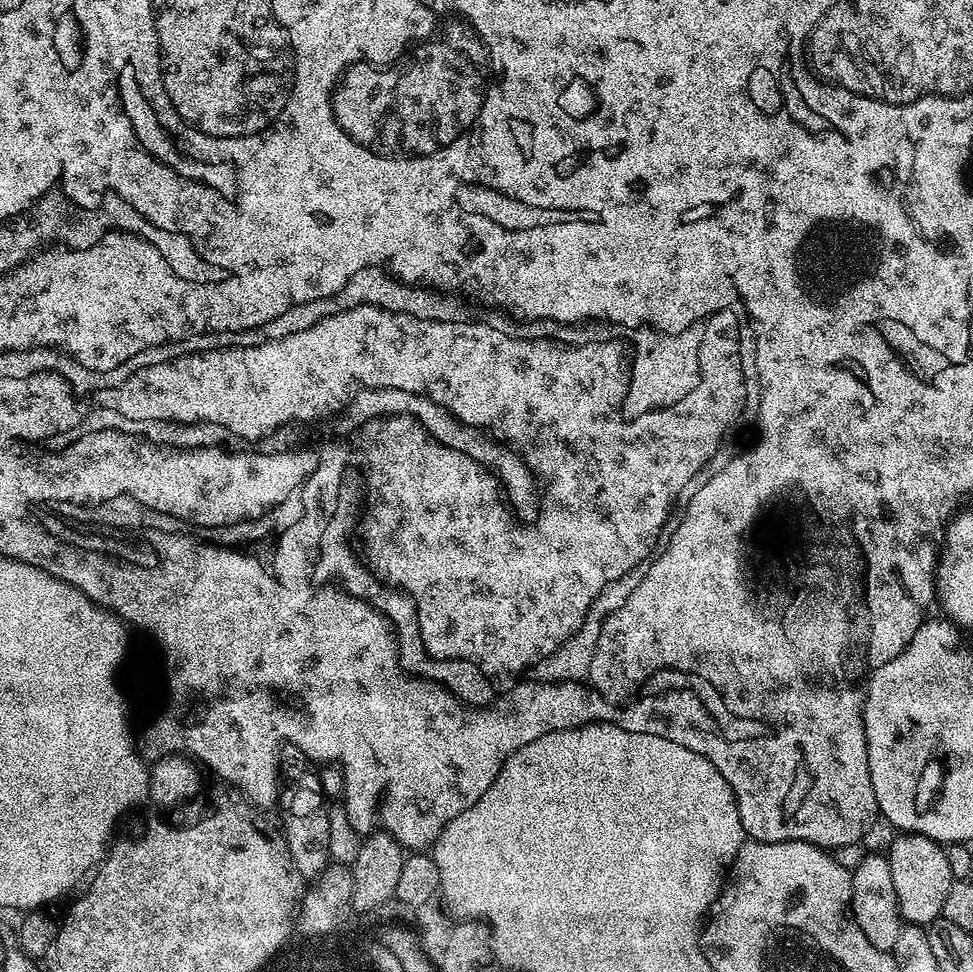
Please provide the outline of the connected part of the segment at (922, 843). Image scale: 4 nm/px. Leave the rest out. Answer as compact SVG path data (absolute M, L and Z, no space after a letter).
M916 832L897 835L886 849L890 862L890 874L894 878L894 890L898 894L901 921L930 926L941 919L946 906L946 894L950 894L953 882L950 862L946 862L944 848L935 840Z

